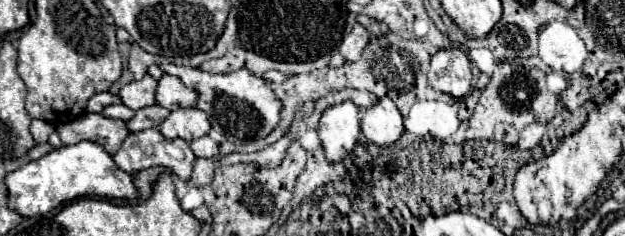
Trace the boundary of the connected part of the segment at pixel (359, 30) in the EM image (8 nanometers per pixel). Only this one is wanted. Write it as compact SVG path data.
M357 23L353 31L343 39L339 53L345 57L345 61L359 61L367 43L369 43L369 33L365 31L363 25Z

